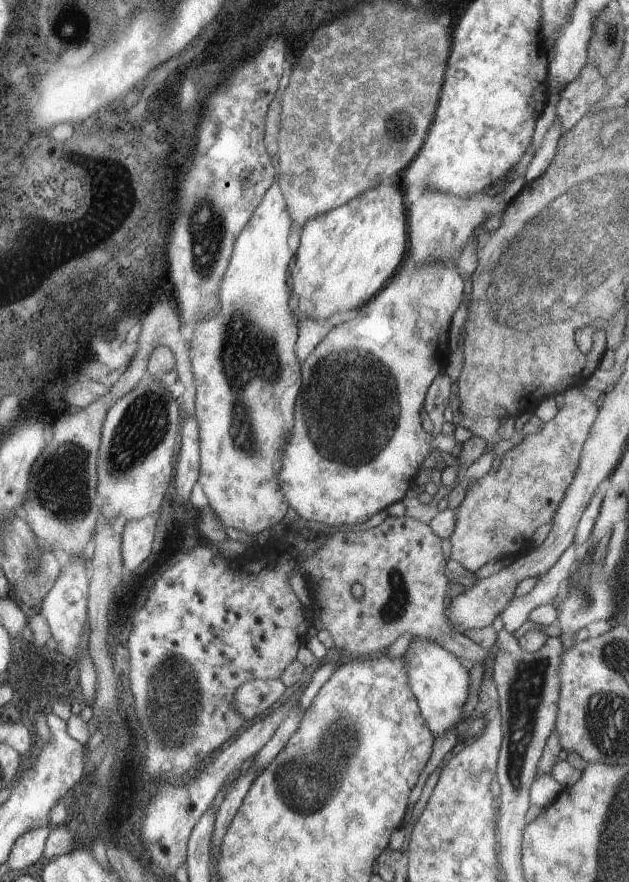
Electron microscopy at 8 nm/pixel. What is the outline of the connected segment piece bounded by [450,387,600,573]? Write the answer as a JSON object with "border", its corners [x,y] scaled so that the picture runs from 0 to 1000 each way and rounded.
{"border":[[[916,439],[903,441],[897,444],[897,454],[897,460],[884,468],[881,474],[876,474],[871,478],[865,480],[865,484],[860,488],[836,493],[831,495],[827,503],[822,502],[820,506],[811,508],[798,516],[795,531],[792,533],[782,531],[781,534],[777,534],[774,537],[758,544],[754,544],[754,546],[747,546],[742,551],[738,567],[734,567],[731,574],[723,576],[723,595],[720,596],[720,604],[715,608],[715,612],[720,619],[717,634],[731,637],[731,639],[738,642],[739,646],[744,644],[747,649],[755,650],[757,646],[760,647],[762,645],[760,642],[769,642],[769,639],[779,637],[779,635],[785,635],[785,633],[792,633],[792,630],[803,630],[811,634],[817,634],[828,627],[833,627],[843,620],[847,605],[859,599],[859,596],[862,596],[862,594],[871,594],[878,592],[881,584],[890,574],[890,570],[895,568],[900,556],[903,556],[906,548],[909,544],[913,544],[914,535],[921,527],[927,503],[935,497],[940,483],[948,476],[954,461],[951,456],[932,452],[924,446],[924,440]]]}

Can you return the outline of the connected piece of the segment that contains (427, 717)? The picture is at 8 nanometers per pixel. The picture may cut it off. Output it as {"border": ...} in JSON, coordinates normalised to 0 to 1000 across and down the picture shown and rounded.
{"border":[[[657,723],[642,739],[653,783],[665,795],[677,823],[690,837],[722,827],[738,810],[738,799],[749,785],[746,757],[717,739],[684,727]]]}

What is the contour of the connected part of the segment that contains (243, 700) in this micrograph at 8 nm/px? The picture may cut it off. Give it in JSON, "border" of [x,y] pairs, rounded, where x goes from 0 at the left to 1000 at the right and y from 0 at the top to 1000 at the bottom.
{"border":[[[401,770],[372,786],[372,796],[388,819],[401,819],[434,805],[459,786],[447,770]]]}

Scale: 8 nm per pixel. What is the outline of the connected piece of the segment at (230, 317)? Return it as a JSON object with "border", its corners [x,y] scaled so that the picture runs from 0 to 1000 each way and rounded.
{"border":[[[439,207],[423,217],[415,230],[405,236],[399,248],[374,272],[370,287],[364,295],[364,303],[358,308],[356,315],[351,317],[348,331],[343,336],[348,338],[351,345],[348,355],[339,359],[315,364],[308,374],[299,381],[304,389],[305,432],[312,438],[310,471],[313,472],[313,480],[316,481],[320,525],[315,550],[323,553],[331,571],[347,584],[347,587],[358,599],[375,599],[375,601],[385,601],[385,603],[391,603],[391,605],[407,610],[418,610],[428,599],[445,593],[461,575],[450,556],[444,552],[442,542],[444,535],[447,534],[450,510],[467,483],[467,458],[471,458],[474,447],[477,447],[477,440],[480,440],[479,413],[469,402],[469,390],[475,370],[471,368],[471,363],[467,363],[469,356],[458,348],[461,329],[456,324],[458,314],[455,313],[455,308],[458,308],[459,297],[469,290],[461,283],[461,280],[458,280],[461,257],[463,245],[459,244],[448,214]]]}

